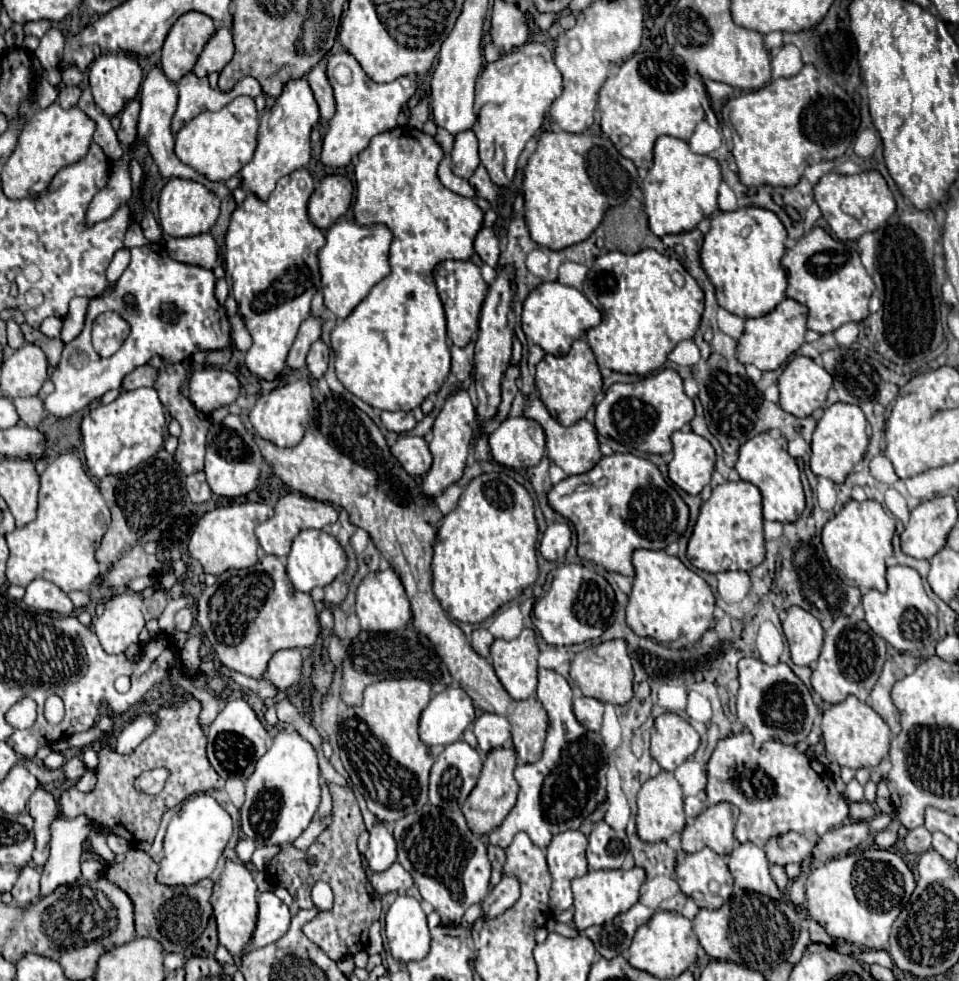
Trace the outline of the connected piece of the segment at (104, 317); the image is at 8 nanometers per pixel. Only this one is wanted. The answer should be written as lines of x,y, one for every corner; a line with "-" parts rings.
114,312
100,314
94,320
94,328
92,328
94,350
102,358
112,356
122,346
128,332
130,332
130,324
120,314
114,314

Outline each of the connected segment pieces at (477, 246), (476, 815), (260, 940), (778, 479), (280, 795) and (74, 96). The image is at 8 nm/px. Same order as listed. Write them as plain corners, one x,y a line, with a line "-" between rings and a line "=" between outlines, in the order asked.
482,228
474,240
474,250
476,254
482,258
484,264
496,268
498,266
498,258
500,258
500,250
498,250
498,240
494,236
492,228
=
498,748
498,750
490,750
490,754
486,756
478,784
474,786
474,790
462,804
462,814
464,814
470,830
474,830
474,834
482,836
482,834
488,834
490,830
498,828
502,824
502,820
506,818
506,814
514,808
516,794
518,794
518,782
512,776
514,766
516,766
514,750
=
274,892
260,894
258,896
258,920
256,920
254,934
248,942
248,948
262,948
282,938
288,932
290,918
292,914
288,906
=
762,432
750,438
740,446
734,468
742,480
754,484
762,492
762,506
766,520
794,522
802,514
806,502
800,484
800,470
796,460
786,452
786,438
774,436
770,432
=
280,730
268,752
256,762
254,774
246,780
246,800
240,808
242,832
256,842
282,846
294,842
310,824
320,804
320,776
314,748
298,734
=
64,86
64,88
60,88
58,104
60,104
62,108
72,108
72,106
76,106
80,94
82,94
80,88
66,88
66,86

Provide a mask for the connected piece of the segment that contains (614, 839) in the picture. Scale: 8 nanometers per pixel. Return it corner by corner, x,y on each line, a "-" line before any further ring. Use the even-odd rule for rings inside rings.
604,820
594,824
588,836
588,866
592,870
616,870
628,854
628,838
624,832
612,830

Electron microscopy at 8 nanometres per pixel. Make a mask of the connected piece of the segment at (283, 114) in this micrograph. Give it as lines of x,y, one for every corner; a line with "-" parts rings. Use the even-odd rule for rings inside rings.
306,76
286,82
280,98
276,98
274,106
268,112
263,112
260,117
254,158
240,172
244,186
254,192
260,200
266,200
282,176
306,166
311,158
312,126
318,124
318,120
318,104
314,100
310,84
306,82

